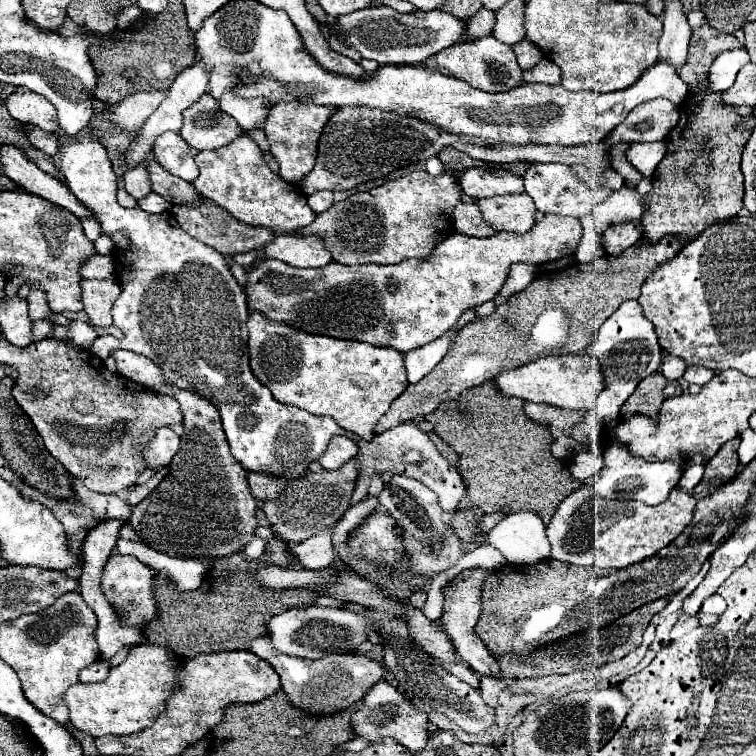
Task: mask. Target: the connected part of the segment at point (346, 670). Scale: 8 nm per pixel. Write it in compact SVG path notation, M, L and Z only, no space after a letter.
M268 636L254 638L248 650L272 664L282 680L282 690L288 694L290 702L300 710L312 710L312 716L328 716L350 708L354 702L362 700L370 686L382 680L384 674L384 668L378 662L358 654L330 654L318 660L288 656L274 650Z

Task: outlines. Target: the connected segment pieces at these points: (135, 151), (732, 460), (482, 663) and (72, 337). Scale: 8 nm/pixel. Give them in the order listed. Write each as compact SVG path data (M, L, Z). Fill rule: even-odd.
M196 62L196 64L192 64L190 68L186 68L186 70L174 80L174 84L172 84L170 90L168 90L168 96L162 100L162 104L158 106L158 110L148 118L148 122L144 124L142 132L138 134L138 138L128 146L126 156L124 156L126 168L134 168L134 166L142 164L142 162L148 158L148 154L150 154L150 150L152 150L152 144L154 144L154 140L156 140L160 134L164 134L164 132L168 132L168 130L170 130L170 132L180 132L180 128L182 128L182 110L188 108L190 104L194 104L206 90L208 90L208 74L204 72L204 66L202 66L200 62Z
M734 438L734 440L728 440L718 452L714 458L710 458L710 462L706 464L706 472L704 472L704 478L702 482L694 488L694 494L700 494L700 492L708 492L708 488L712 486L710 482L712 480L722 480L722 482L728 482L732 480L736 474L738 474L738 446L740 446L740 438Z
M478 568L468 578L464 578L460 584L452 582L446 590L442 590L446 602L444 602L444 616L440 620L442 620L444 632L448 632L448 636L454 640L456 652L460 654L460 658L464 662L468 662L468 666L476 674L480 674L480 676L498 676L500 668L498 668L496 658L488 652L488 648L482 644L482 640L474 632L474 626L476 626L476 622L480 618L480 610L482 610L482 606L480 606L480 592L482 592L480 586L486 580L486 576L488 576L488 570Z
M72 320L69 326L56 324L52 337L62 339L75 347L90 348L94 342L94 328L80 320Z

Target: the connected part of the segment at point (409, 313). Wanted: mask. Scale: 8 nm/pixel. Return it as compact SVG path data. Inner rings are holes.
M546 214L530 232L526 232L524 236L518 236L518 234L510 234L510 232L498 232L494 236L488 236L488 238L472 238L472 236L466 236L466 234L450 234L446 240L442 240L432 252L430 256L426 258L410 258L406 262L400 262L400 264L390 264L390 266L376 266L376 264L362 264L362 266L342 266L338 262L330 262L322 268L294 268L294 266L288 266L284 262L278 262L278 260L258 260L252 268L252 272L248 272L248 308L250 310L260 310L266 318L270 320L278 320L278 322L286 322L294 328L302 328L304 332L310 332L310 334L324 334L324 336L334 336L334 338L348 338L348 340L360 340L360 342L368 342L372 346L392 346L396 348L398 352L408 352L408 350L414 350L414 348L420 348L436 338L440 338L444 332L448 332L460 318L462 312L466 312L468 308L472 306L480 306L488 300L492 300L496 296L496 292L502 288L504 280L506 280L506 272L508 272L508 266L512 262L518 262L518 260L526 260L528 264L546 264L546 262L552 262L552 260L558 260L562 256L572 256L578 242L582 238L582 224L578 218L564 218L564 216L556 216L556 214Z

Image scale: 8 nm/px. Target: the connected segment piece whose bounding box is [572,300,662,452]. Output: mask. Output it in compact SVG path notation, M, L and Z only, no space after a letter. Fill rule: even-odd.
M626 300L600 328L596 340L588 346L588 352L596 356L600 368L606 376L606 388L600 392L598 402L586 412L586 418L572 428L572 438L576 438L580 452L588 452L590 444L600 436L604 428L612 428L618 422L622 404L632 396L638 382L656 372L662 364L662 348L658 344L654 326L644 318L642 308L636 300Z

